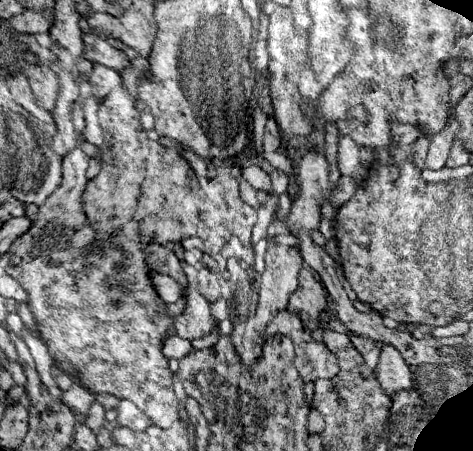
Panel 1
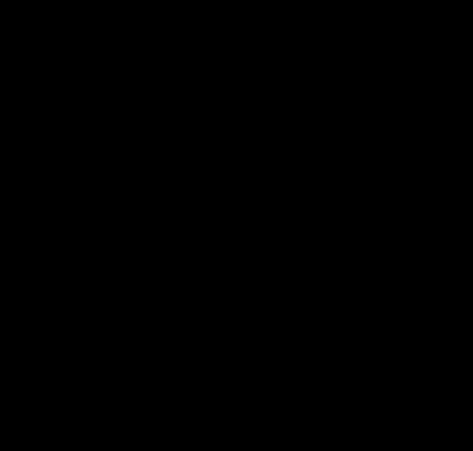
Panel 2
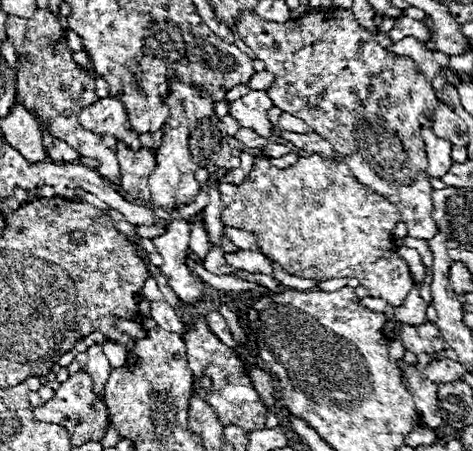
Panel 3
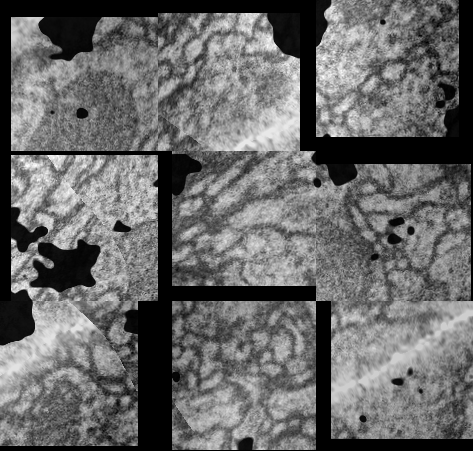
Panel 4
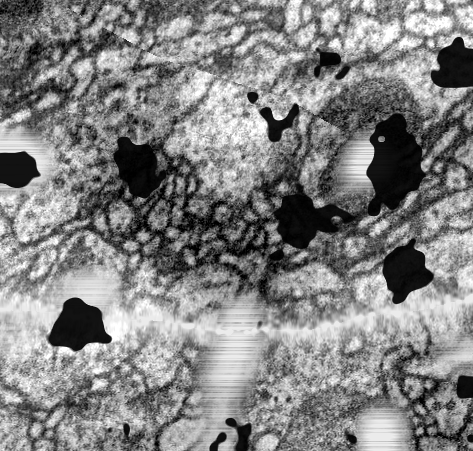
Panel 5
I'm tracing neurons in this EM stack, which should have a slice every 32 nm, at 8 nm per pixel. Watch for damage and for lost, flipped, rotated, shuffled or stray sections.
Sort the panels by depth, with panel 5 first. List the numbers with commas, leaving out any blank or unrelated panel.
5, 4, 1, 3

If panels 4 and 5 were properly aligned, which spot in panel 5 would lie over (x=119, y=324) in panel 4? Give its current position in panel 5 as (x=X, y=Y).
(x=158, y=210)

